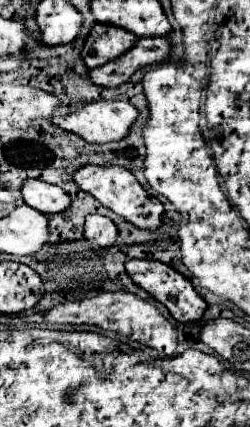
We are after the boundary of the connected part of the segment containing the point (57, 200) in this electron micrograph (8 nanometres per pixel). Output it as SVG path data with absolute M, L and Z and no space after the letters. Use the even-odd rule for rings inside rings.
M26 180L22 186L22 198L28 206L44 214L64 212L72 204L70 194L66 194L62 188L54 184L40 182L40 180Z

